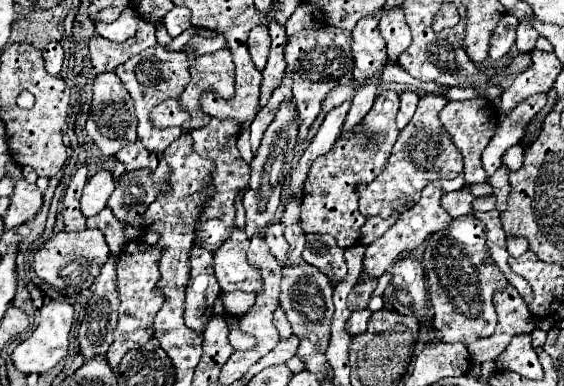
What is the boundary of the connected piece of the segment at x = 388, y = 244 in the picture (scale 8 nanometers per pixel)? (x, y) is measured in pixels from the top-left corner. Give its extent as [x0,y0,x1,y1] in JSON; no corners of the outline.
[364,175,464,277]

